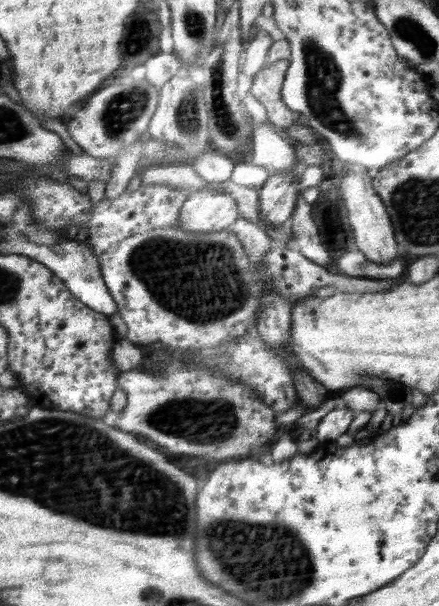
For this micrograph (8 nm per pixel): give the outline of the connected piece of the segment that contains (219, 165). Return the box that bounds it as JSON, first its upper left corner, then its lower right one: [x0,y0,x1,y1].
[191,150,235,184]

